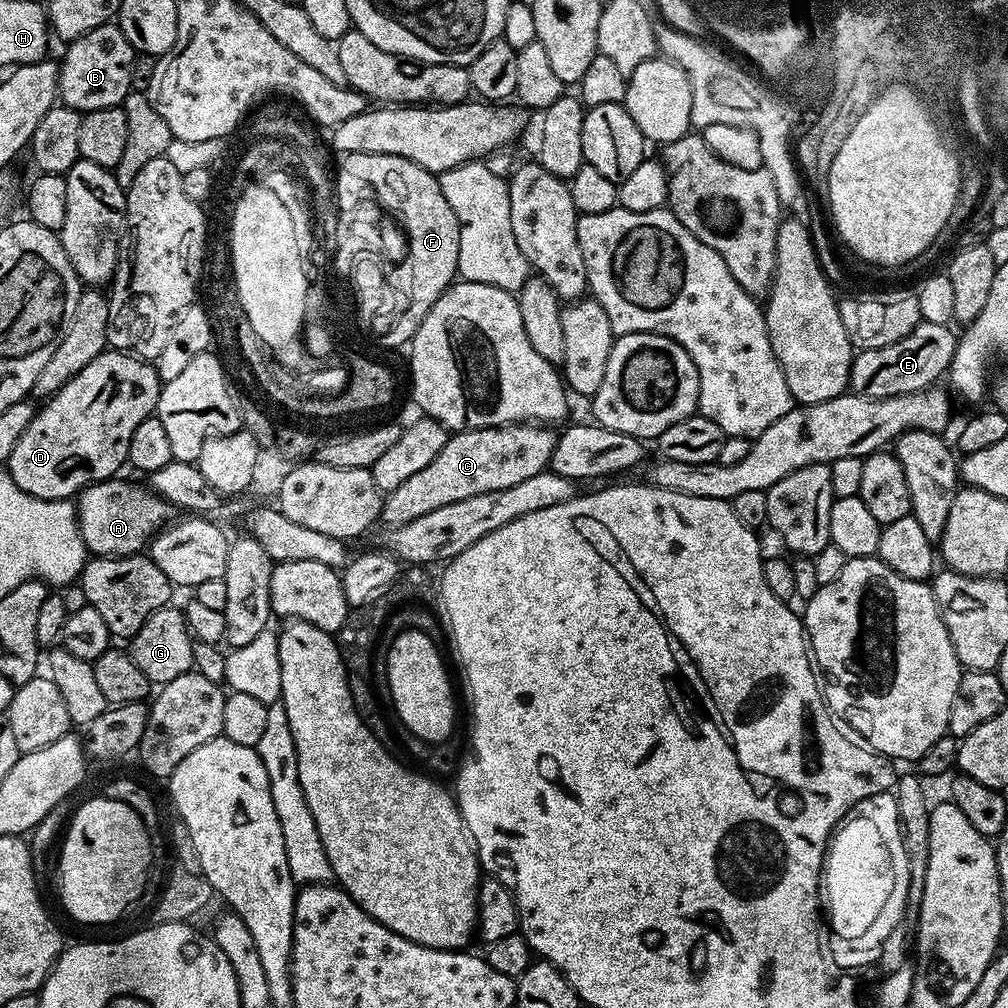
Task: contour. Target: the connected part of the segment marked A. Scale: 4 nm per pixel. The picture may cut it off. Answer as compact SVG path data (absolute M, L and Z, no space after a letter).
M109 478L91 483L79 493L76 504L76 518L80 526L80 536L84 539L85 549L96 558L132 558L139 548L147 549L150 541L169 519L170 506L147 487L127 484L121 478Z

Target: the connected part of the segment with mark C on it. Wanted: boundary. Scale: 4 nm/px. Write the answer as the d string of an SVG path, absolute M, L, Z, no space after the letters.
M513 424L506 428L469 428L466 432L453 432L442 447L441 453L429 465L402 482L393 492L383 497L380 520L388 526L405 524L430 510L439 510L441 506L450 506L450 502L462 502L462 498L474 498L474 494L486 494L494 490L506 490L534 478L534 474L545 471L554 460L558 448L558 436L551 427L531 424Z

